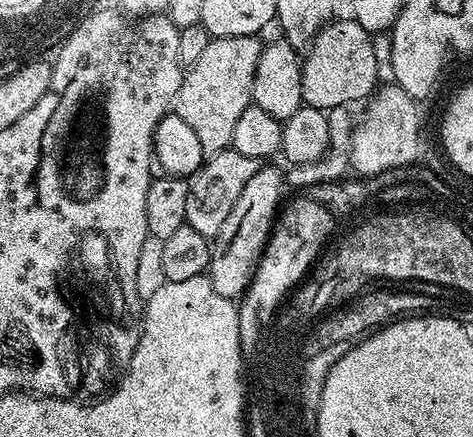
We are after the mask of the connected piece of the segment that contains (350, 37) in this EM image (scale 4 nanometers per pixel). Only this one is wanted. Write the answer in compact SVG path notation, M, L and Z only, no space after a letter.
M336 19L325 25L311 46L310 52L307 54L309 57L306 57L300 66L305 105L325 111L336 111L341 107L348 107L351 101L367 102L378 88L378 63L374 60L373 34L363 29L355 19L347 20L339 21Z

